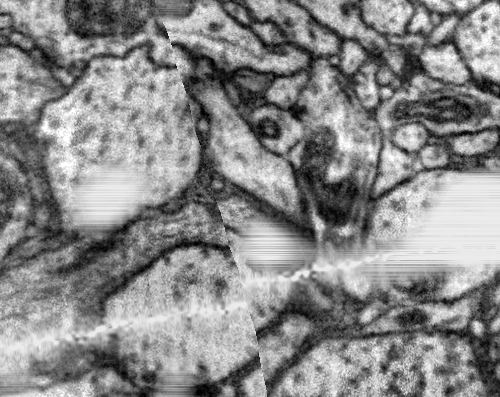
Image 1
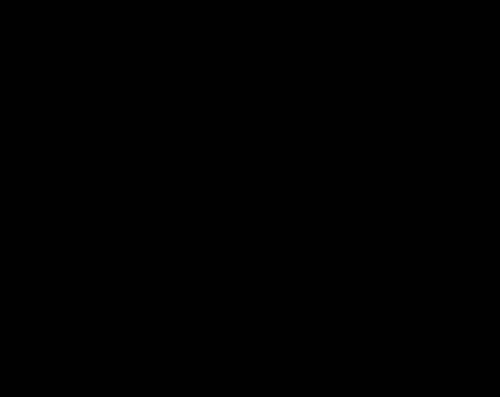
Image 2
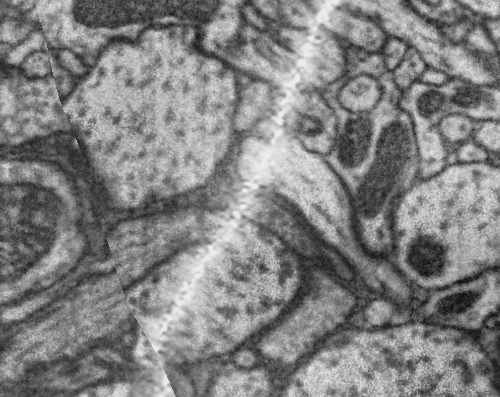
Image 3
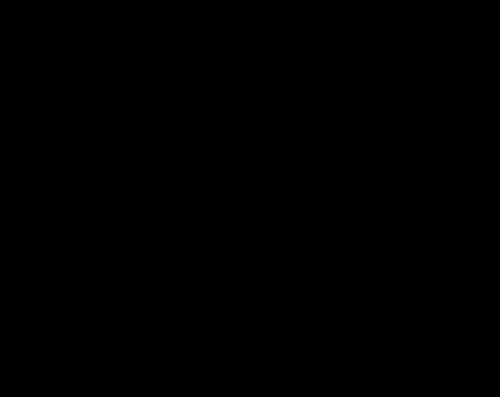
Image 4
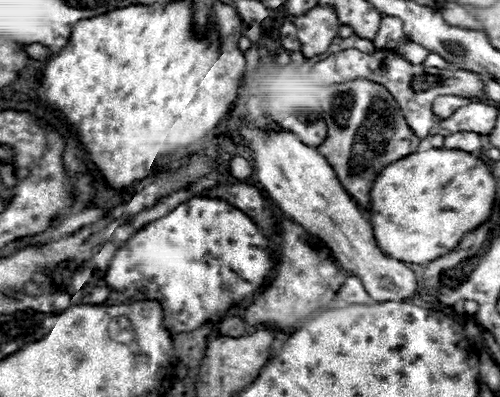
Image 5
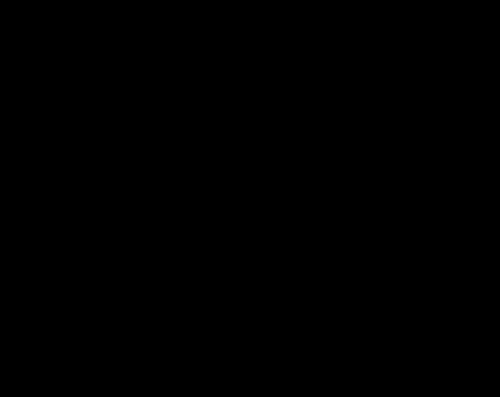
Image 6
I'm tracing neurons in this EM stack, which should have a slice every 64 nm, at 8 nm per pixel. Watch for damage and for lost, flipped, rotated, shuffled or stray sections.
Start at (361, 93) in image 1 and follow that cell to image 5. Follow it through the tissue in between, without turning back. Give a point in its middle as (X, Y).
(406, 49)

